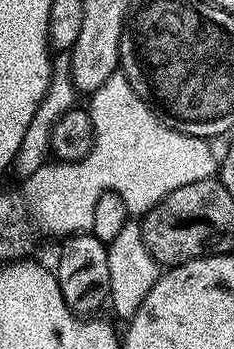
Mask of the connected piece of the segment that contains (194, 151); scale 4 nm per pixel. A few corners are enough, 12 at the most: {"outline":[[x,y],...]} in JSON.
{"outline":[[125,73],[91,94],[94,143],[23,180],[25,210],[59,237],[96,202],[144,215],[215,176],[203,137],[168,125]]}

